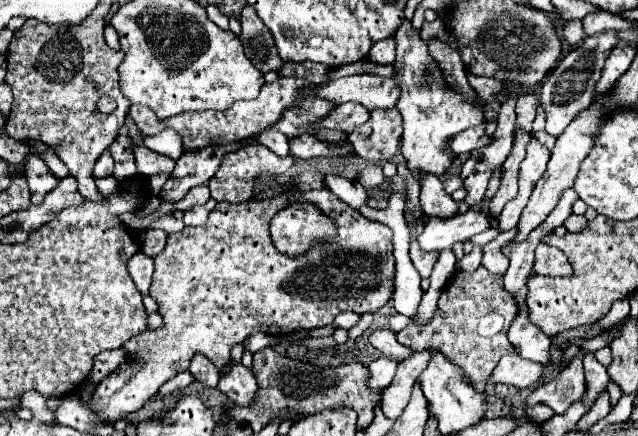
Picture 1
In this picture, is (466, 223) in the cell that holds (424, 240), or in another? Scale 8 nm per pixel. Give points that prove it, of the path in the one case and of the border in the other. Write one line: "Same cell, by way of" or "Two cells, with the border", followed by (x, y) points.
Same cell, by way of (465, 226)

